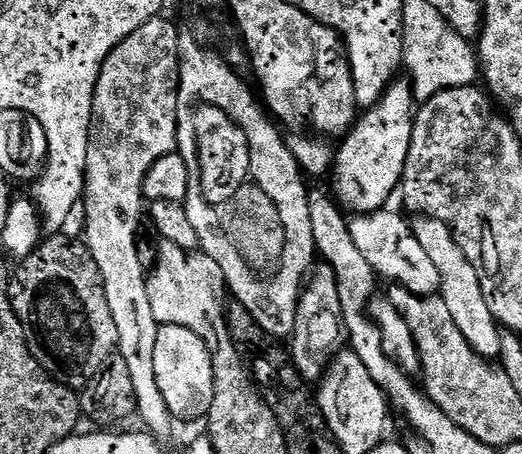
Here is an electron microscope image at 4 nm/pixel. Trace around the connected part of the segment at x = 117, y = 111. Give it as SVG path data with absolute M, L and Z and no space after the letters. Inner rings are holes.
M165 16L147 20L127 40L123 40L107 56L103 68L99 72L99 80L95 84L93 97L93 119L89 129L89 137L84 143L87 148L85 193L85 235L83 241L88 246L91 256L95 256L95 264L99 264L99 272L103 280L103 288L107 292L107 308L111 308L111 317L115 319L117 329L117 350L127 360L127 368L131 371L131 381L137 397L136 413L146 422L148 433L162 436L175 422L167 408L167 400L163 400L163 392L159 392L159 383L155 376L155 336L159 323L155 320L155 312L151 312L151 300L147 296L147 272L143 264L139 264L137 251L137 230L143 221L143 211L147 202L143 192L143 180L147 180L147 172L163 156L174 153L177 148L177 109L179 108L179 72L181 57L177 43L179 30L176 30Z

